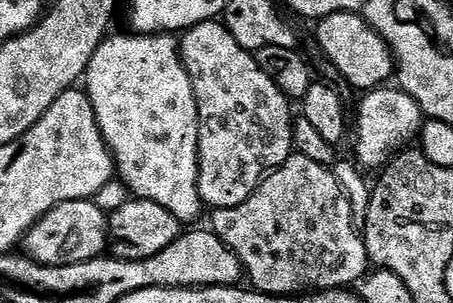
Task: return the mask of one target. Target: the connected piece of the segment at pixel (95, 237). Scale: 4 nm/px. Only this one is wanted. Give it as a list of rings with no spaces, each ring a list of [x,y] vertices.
[[[91,199],[56,205],[30,227],[24,236],[22,249],[28,260],[37,261],[39,265],[77,265],[92,261],[95,257],[103,257],[108,249],[108,217]]]

